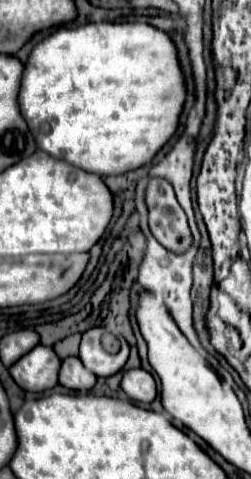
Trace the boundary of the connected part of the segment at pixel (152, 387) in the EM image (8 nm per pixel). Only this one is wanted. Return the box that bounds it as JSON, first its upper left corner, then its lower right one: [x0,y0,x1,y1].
[121,369,157,403]

